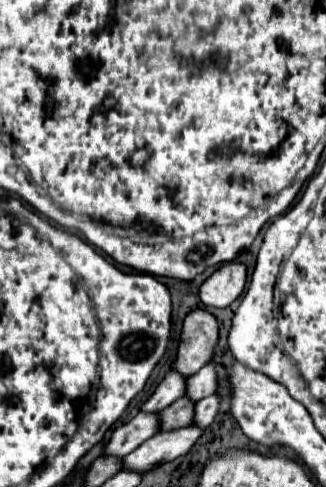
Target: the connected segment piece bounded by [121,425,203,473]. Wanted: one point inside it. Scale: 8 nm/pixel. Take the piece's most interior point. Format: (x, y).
(168, 445)

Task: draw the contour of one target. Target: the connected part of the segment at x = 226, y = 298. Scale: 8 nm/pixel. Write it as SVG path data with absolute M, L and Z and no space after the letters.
M227 263L217 269L199 289L199 299L207 307L227 307L245 289L247 269L243 263Z

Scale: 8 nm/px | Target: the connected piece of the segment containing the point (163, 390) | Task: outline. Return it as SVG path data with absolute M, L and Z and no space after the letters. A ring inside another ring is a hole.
M169 371L165 375L165 379L157 385L157 389L153 391L153 395L141 405L141 411L145 411L145 413L151 413L151 411L159 413L165 407L169 407L173 401L177 401L179 397L183 397L183 381L185 379L187 377L183 377L183 375L175 373L175 371Z

